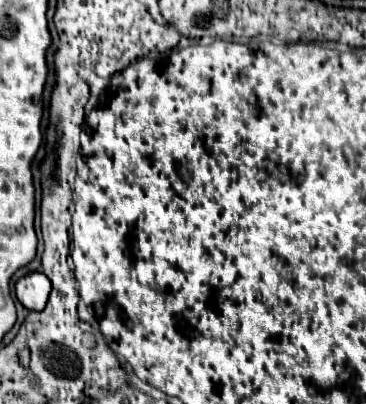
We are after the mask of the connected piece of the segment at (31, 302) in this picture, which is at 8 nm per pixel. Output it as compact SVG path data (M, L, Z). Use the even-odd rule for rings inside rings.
M30 272L16 282L16 296L28 310L42 310L50 294L50 280L44 272Z

